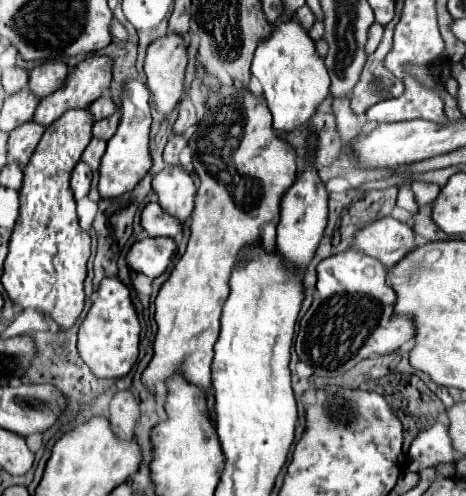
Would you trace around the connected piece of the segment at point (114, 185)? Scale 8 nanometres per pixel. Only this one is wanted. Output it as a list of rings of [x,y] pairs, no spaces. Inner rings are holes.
[[[136,79],[130,81],[124,87],[122,93],[122,121],[118,131],[114,133],[114,137],[108,141],[108,149],[102,157],[100,163],[100,181],[98,181],[98,193],[102,199],[108,197],[122,197],[124,193],[132,191],[140,179],[144,177],[144,173],[148,173],[148,169],[152,167],[152,157],[150,157],[150,125],[152,125],[152,117],[150,117],[150,105],[148,105],[150,93],[146,89],[146,85]]]

